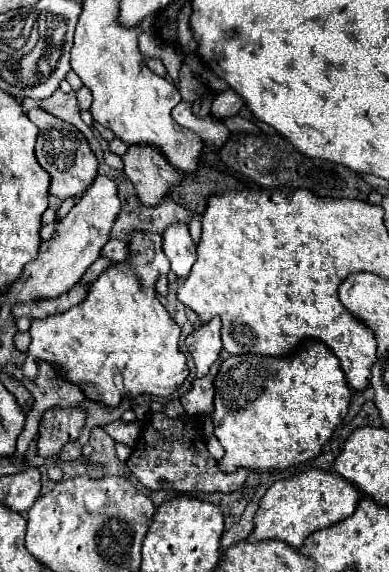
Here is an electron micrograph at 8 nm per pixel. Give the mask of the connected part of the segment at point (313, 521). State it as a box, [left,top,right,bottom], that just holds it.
[254,468,360,550]

